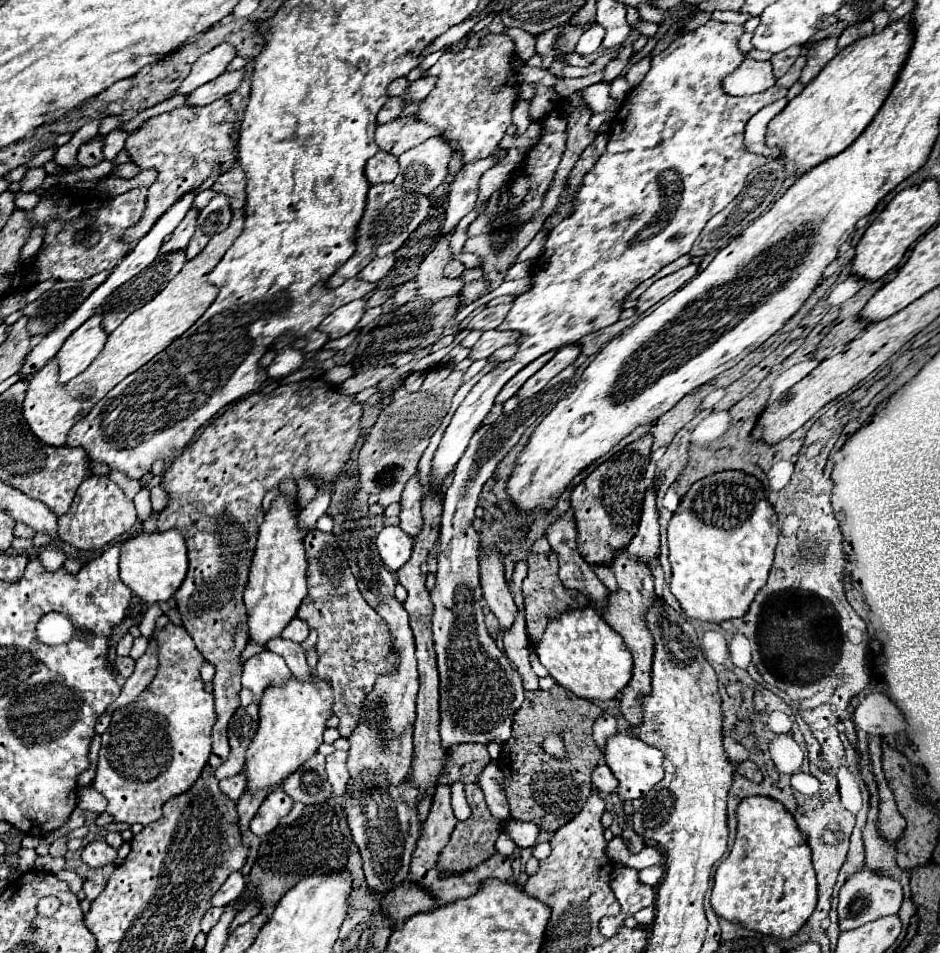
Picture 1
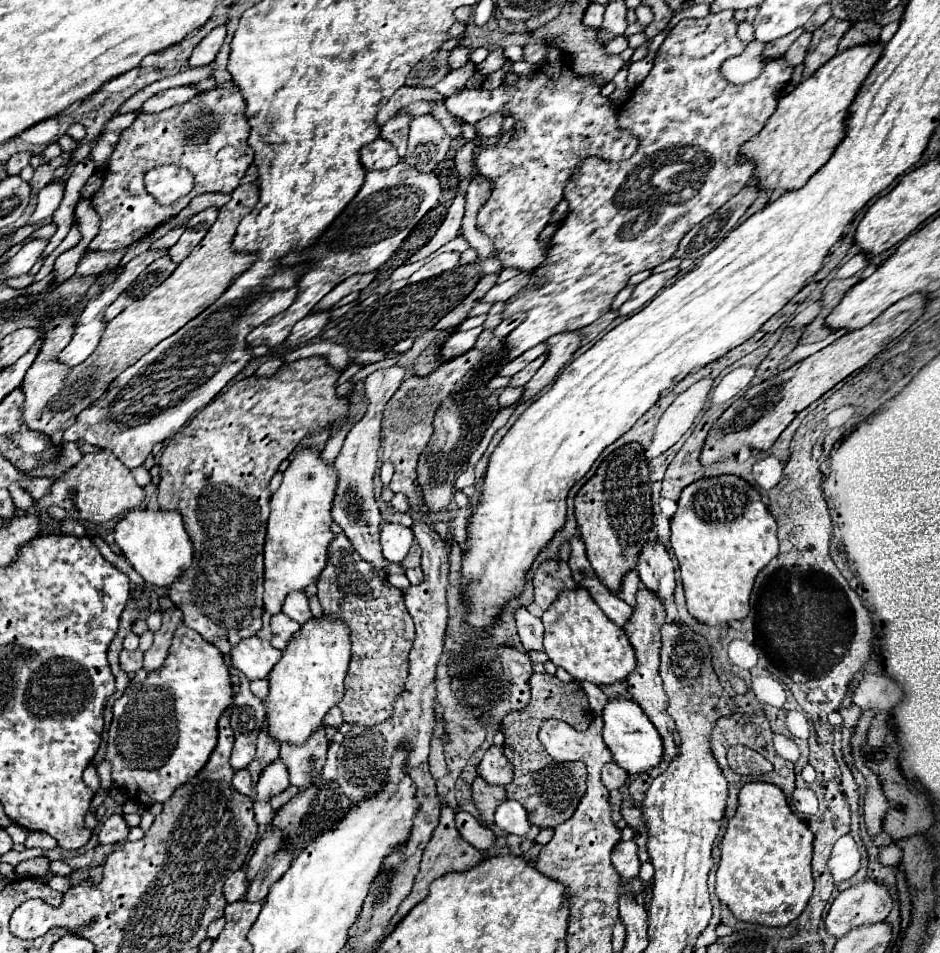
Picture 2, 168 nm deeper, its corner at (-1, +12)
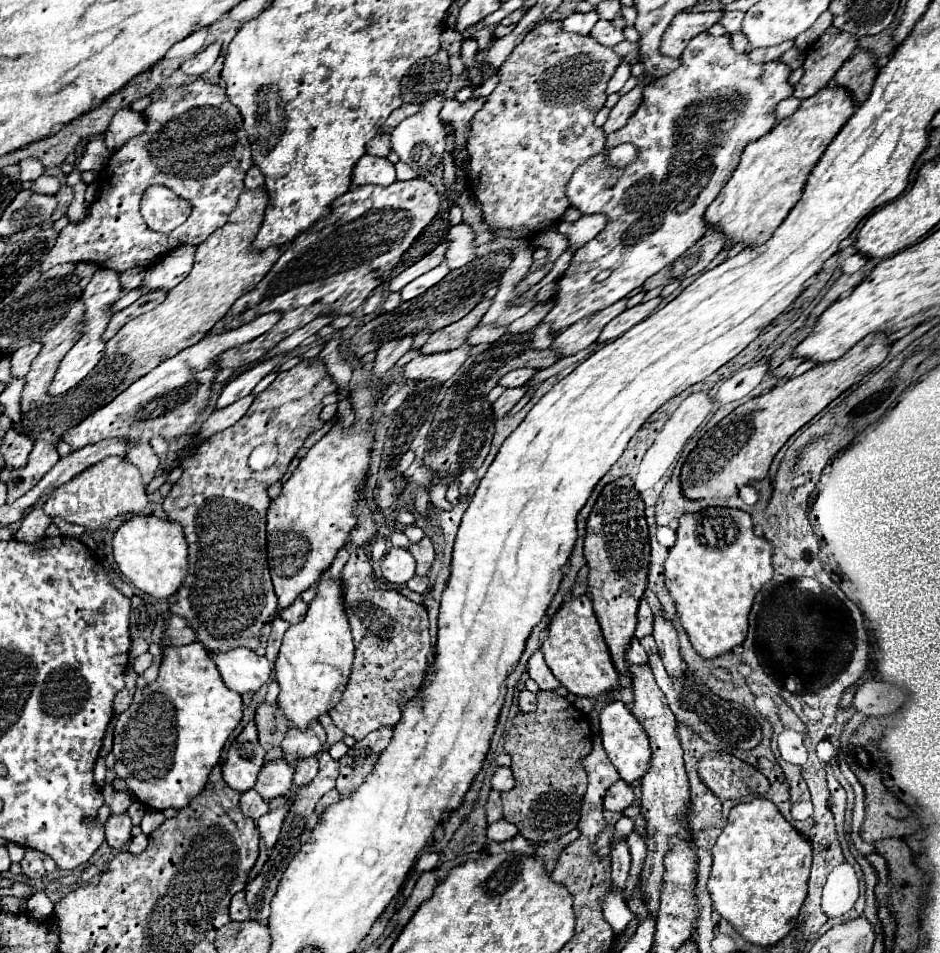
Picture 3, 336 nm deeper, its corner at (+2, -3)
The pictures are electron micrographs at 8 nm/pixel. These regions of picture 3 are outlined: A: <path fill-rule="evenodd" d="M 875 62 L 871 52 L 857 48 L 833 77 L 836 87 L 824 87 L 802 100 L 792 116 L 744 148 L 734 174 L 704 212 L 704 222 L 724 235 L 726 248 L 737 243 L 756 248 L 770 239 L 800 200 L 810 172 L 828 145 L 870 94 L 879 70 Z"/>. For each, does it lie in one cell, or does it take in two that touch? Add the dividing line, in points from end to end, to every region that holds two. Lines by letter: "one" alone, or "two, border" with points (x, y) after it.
A: two, border (836, 86), (841, 86), (851, 94), (855, 107)

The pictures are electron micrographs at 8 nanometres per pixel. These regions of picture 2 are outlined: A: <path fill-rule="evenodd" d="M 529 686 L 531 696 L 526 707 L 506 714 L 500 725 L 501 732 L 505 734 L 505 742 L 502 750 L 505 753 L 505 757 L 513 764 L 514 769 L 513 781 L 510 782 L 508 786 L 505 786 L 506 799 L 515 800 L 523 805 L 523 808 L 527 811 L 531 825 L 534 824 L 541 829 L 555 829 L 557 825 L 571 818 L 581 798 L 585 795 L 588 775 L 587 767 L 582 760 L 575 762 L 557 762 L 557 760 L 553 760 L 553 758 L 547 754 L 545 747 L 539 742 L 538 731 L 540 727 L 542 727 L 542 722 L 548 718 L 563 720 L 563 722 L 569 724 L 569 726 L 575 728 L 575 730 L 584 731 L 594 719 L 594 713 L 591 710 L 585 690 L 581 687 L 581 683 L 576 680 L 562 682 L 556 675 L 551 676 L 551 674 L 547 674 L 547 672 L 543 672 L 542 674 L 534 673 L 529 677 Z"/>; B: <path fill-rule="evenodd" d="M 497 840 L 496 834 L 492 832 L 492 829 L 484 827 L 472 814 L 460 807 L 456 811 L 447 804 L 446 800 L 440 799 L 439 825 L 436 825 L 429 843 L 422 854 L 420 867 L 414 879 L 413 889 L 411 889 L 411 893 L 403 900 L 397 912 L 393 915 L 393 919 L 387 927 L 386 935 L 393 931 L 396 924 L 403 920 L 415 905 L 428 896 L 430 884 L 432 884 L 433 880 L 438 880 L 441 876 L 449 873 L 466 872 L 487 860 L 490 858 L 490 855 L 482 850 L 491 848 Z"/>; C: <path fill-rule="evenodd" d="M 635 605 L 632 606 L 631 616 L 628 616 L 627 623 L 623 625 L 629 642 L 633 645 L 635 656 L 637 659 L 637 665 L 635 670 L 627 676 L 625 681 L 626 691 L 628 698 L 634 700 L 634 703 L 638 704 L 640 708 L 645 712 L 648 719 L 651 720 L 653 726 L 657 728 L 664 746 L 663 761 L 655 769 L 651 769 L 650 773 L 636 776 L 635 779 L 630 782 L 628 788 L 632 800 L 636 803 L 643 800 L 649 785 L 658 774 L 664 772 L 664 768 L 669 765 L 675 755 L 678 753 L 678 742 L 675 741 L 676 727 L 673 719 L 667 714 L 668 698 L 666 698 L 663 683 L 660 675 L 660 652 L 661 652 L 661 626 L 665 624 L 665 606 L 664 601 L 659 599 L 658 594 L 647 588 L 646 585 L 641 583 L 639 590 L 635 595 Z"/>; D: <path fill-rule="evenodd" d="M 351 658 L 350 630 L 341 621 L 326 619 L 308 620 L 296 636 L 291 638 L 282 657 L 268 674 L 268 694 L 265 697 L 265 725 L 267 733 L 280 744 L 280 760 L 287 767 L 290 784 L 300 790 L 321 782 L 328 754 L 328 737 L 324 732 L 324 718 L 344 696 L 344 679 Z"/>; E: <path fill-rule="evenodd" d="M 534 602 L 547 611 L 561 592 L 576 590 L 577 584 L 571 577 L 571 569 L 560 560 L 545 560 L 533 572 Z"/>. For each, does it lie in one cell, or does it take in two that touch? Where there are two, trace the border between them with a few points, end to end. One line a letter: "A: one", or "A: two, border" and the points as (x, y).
A: one
B: two, border (456, 811), (454, 823), (460, 835), (481, 850)
C: one
D: two, border (323, 725), (301, 745), (285, 742), (280, 745)
E: one

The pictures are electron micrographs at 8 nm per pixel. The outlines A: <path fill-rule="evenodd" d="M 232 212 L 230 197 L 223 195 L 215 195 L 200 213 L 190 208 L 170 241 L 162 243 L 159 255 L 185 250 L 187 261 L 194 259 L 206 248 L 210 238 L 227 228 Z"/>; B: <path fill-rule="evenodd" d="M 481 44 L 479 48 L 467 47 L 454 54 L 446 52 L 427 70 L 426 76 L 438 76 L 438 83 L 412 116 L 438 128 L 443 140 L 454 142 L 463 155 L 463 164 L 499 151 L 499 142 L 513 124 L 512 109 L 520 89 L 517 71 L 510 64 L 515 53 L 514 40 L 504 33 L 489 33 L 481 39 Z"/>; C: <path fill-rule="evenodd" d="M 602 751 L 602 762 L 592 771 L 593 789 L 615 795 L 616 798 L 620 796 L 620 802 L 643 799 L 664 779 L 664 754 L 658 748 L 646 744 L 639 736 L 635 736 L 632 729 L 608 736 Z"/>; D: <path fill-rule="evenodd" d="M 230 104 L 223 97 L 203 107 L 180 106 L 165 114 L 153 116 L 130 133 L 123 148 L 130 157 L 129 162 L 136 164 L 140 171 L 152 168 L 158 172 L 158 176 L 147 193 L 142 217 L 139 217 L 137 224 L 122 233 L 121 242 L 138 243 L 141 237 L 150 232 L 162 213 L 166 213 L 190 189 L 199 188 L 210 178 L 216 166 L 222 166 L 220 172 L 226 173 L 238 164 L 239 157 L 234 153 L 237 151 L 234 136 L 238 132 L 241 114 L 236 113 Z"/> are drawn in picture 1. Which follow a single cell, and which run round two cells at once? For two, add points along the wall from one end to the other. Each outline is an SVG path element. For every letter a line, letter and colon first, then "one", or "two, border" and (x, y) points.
A: two, border (198, 212), (193, 233), (185, 249)
B: one
C: two, border (602, 762), (605, 763), (617, 780), (615, 794)
D: one

